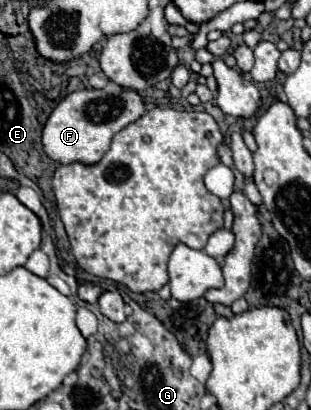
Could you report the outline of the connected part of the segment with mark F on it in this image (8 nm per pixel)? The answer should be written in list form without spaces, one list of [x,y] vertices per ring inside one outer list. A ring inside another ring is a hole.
[[[82,89],[68,93],[48,117],[42,131],[44,153],[58,163],[98,163],[110,149],[112,137],[144,115],[144,99],[132,89]]]

